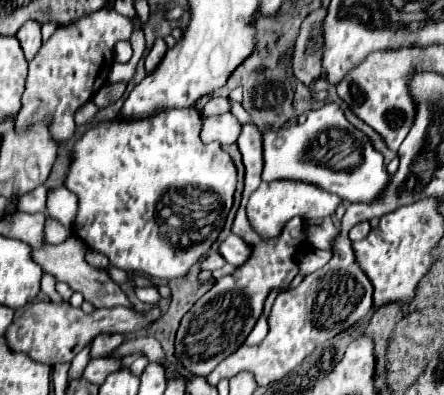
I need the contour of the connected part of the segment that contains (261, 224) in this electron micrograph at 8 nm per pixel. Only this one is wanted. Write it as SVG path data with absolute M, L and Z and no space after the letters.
M273 180L271 184L261 182L261 186L251 194L249 204L247 204L247 216L251 220L251 226L261 234L261 236L277 236L283 228L283 224L295 216L301 216L305 220L311 218L321 218L321 216L331 216L335 214L339 204L349 204L345 200L339 200L339 196L323 192L319 186L315 184L307 184L307 182L293 182L293 180Z

